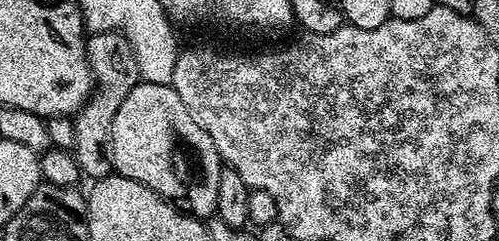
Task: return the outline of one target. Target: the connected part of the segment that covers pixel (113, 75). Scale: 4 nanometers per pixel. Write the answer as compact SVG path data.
M120 32L93 33L86 41L86 57L95 85L85 106L73 117L75 144L72 151L83 177L96 181L103 180L114 172L112 122L116 118L116 110L120 110L120 102L132 94L134 87L142 80L142 75L129 35Z

